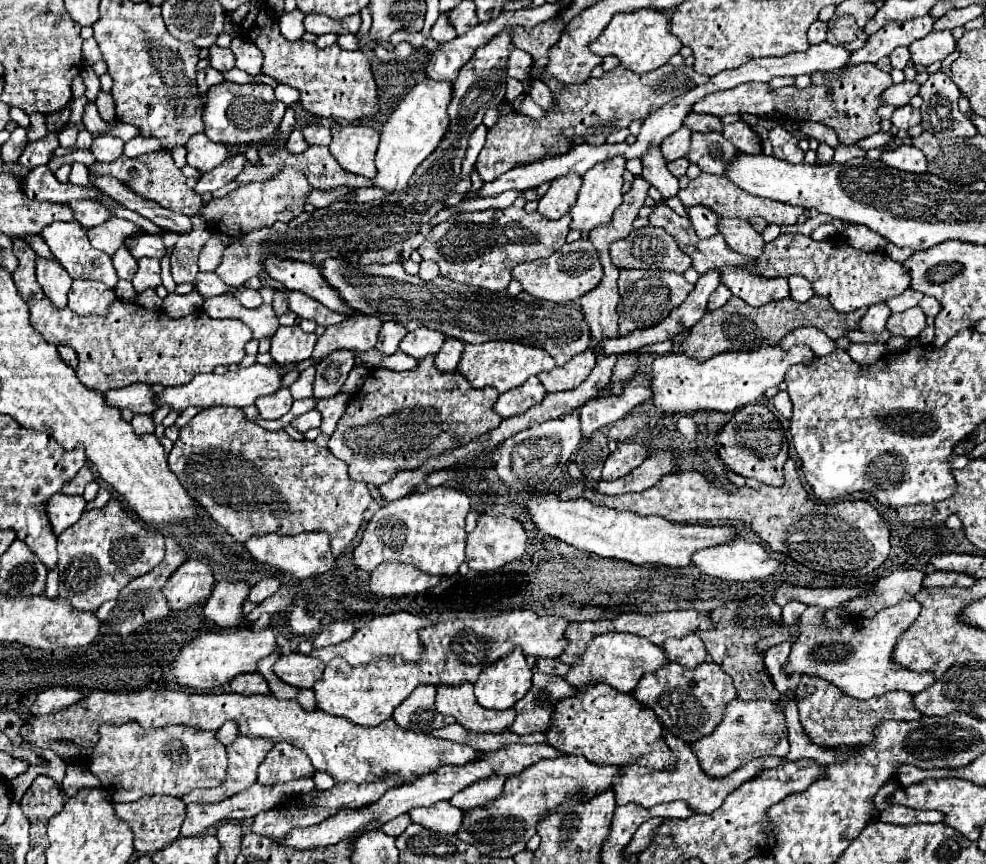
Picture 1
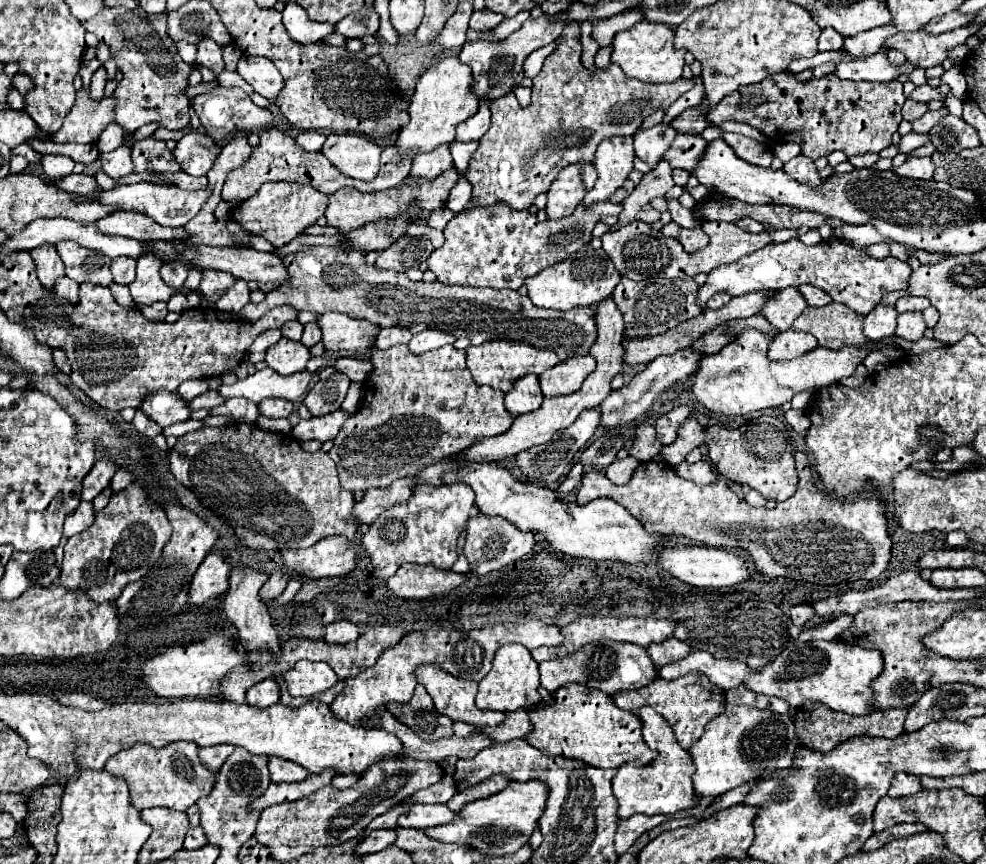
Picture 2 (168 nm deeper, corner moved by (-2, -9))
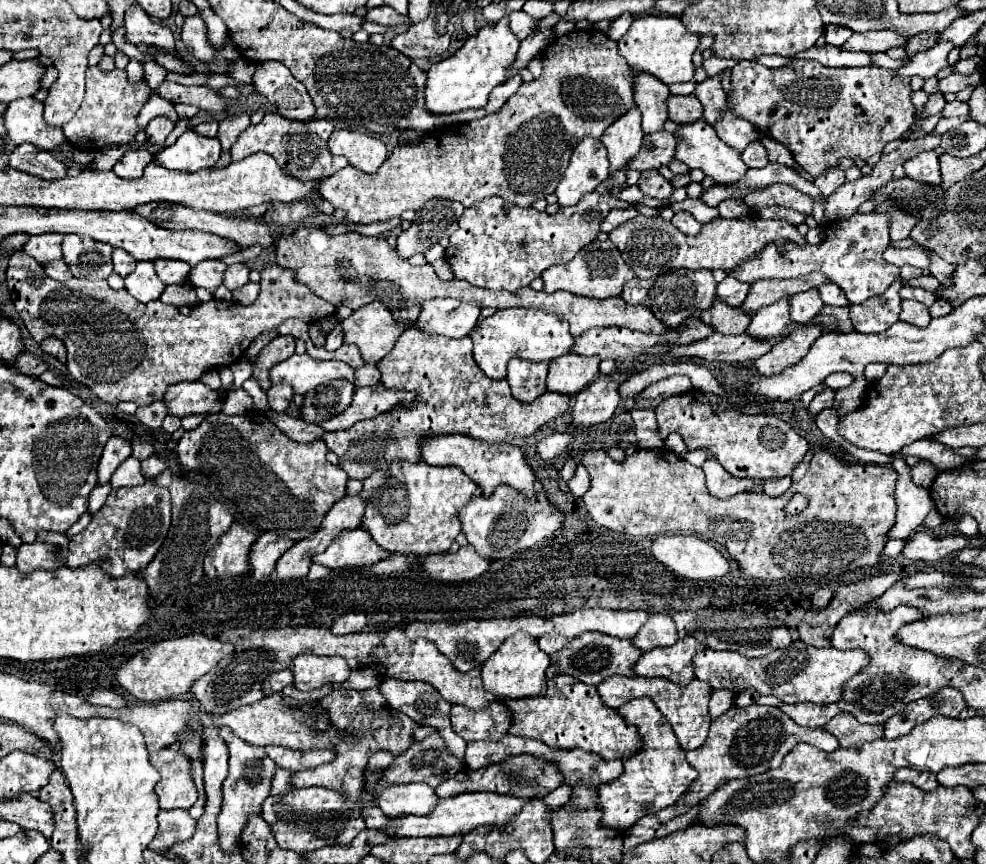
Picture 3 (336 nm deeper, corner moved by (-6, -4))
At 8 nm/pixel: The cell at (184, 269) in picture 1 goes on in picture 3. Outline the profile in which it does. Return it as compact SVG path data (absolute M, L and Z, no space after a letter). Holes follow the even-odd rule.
M158 258L154 260L154 268L158 278L164 284L184 284L186 276L190 272L190 266L180 260L168 260L168 258Z

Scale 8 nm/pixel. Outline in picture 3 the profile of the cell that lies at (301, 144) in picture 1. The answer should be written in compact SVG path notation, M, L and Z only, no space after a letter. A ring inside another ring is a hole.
M314 118L308 122L308 128L310 128L310 132L318 134L322 140L328 140L332 130L334 130L334 124L330 120L324 120L324 118Z

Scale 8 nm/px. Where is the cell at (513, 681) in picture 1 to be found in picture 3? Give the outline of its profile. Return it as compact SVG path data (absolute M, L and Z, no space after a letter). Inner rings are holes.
M520 632L508 642L504 642L482 666L482 682L488 692L496 694L496 698L522 698L542 694L546 682L546 668L550 666L550 656L538 648L538 638Z

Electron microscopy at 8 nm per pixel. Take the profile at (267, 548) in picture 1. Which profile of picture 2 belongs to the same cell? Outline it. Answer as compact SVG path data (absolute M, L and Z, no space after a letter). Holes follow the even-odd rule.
M342 535L320 539L308 549L282 551L284 567L308 579L342 577L356 567L356 551Z

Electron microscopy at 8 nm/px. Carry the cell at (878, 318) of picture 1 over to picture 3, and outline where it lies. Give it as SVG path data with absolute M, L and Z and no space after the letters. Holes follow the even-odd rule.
M902 278L892 282L892 286L878 296L868 298L862 304L850 304L850 320L858 332L880 334L888 330L900 316L900 296Z

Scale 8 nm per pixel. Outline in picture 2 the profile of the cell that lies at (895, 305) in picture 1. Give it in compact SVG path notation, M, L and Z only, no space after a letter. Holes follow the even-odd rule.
M902 297L896 301L896 311L898 313L906 313L906 311L924 311L926 307L930 307L928 299L926 297Z

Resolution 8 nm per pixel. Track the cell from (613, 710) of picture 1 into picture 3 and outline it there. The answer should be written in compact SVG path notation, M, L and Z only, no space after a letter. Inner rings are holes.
M554 676L546 682L546 692L528 698L504 698L502 702L512 714L508 734L542 740L550 748L582 748L594 752L604 760L622 758L640 750L640 736L636 728L626 724L614 708L600 702L596 686L588 686L572 676Z

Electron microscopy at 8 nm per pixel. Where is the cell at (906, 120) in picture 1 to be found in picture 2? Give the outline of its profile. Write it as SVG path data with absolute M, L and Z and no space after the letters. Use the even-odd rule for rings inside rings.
M928 111L926 115L922 115L920 119L912 121L912 131L914 133L928 133L936 121L940 121L948 111Z

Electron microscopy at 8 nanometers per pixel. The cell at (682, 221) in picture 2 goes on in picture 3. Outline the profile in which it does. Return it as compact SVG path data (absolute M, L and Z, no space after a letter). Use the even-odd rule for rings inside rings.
M642 170L640 180L636 184L644 194L652 196L652 198L670 198L670 194L674 192L672 184L658 172L658 170Z

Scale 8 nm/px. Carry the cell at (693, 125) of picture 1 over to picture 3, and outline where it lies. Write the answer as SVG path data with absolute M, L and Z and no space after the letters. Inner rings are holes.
M690 94L690 96L668 96L666 106L668 106L668 118L676 124L688 124L688 122L702 118L700 100L694 94Z

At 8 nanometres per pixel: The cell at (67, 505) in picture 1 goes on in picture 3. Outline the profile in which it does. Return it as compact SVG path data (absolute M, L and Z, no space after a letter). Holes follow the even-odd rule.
M102 484L102 486L96 486L96 488L92 490L90 500L88 500L88 510L90 510L90 514L96 514L96 512L102 508L102 504L106 502L106 496L110 494L110 490L112 490L110 484Z

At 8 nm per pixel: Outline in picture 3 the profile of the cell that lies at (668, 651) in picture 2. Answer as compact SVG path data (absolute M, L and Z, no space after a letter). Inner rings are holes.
M650 614L648 622L638 630L638 634L630 640L634 646L638 646L642 652L668 646L678 640L674 622L670 614Z

